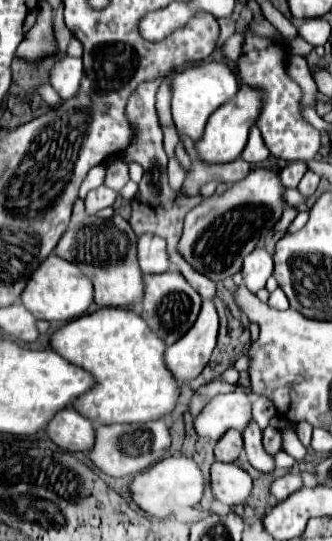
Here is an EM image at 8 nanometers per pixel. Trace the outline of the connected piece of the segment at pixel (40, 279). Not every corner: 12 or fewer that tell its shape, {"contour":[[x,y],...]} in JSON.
{"contour":[[51,254],[21,302],[37,320],[69,322],[93,306],[93,282]]}

